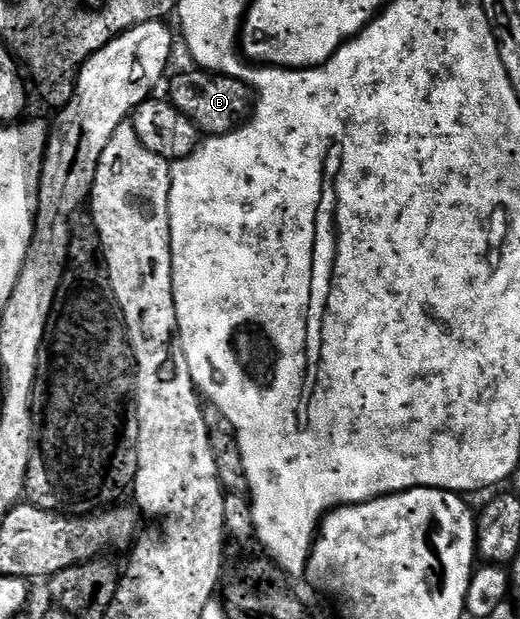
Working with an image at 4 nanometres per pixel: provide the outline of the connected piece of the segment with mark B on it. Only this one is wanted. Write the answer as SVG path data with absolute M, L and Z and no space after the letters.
M192 70L175 76L173 80L172 78L168 80L168 83L170 82L169 92L167 92L169 102L175 104L206 136L227 134L250 114L255 102L254 92L249 84L241 79L218 75L211 71Z

